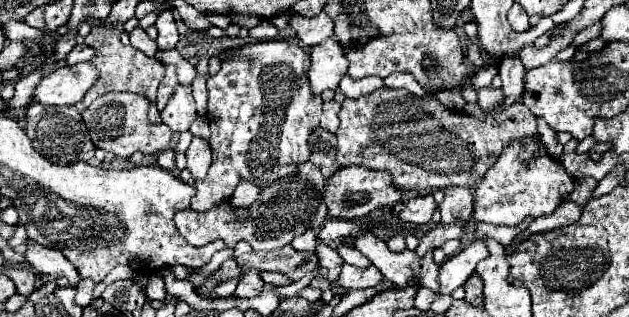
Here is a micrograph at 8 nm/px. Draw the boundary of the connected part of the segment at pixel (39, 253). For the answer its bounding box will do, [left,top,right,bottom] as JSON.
[26,242,80,288]

